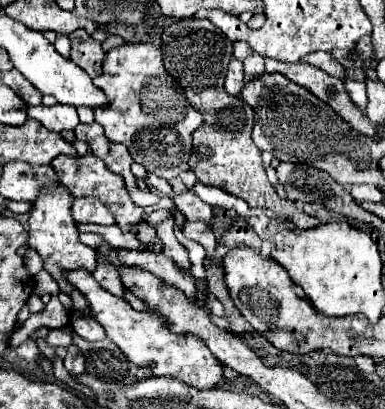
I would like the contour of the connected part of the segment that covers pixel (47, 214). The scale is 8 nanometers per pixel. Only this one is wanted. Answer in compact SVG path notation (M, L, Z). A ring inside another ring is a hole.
M54 187L54 191L42 191L38 199L34 199L32 209L30 209L30 219L28 219L28 233L30 233L30 247L34 247L40 257L44 259L44 269L58 281L60 289L72 295L74 301L74 315L90 315L86 299L70 287L70 283L62 277L64 269L88 269L94 271L96 267L96 251L92 247L86 247L84 243L78 241L78 223L72 219L72 201L74 197L70 195L68 187Z

